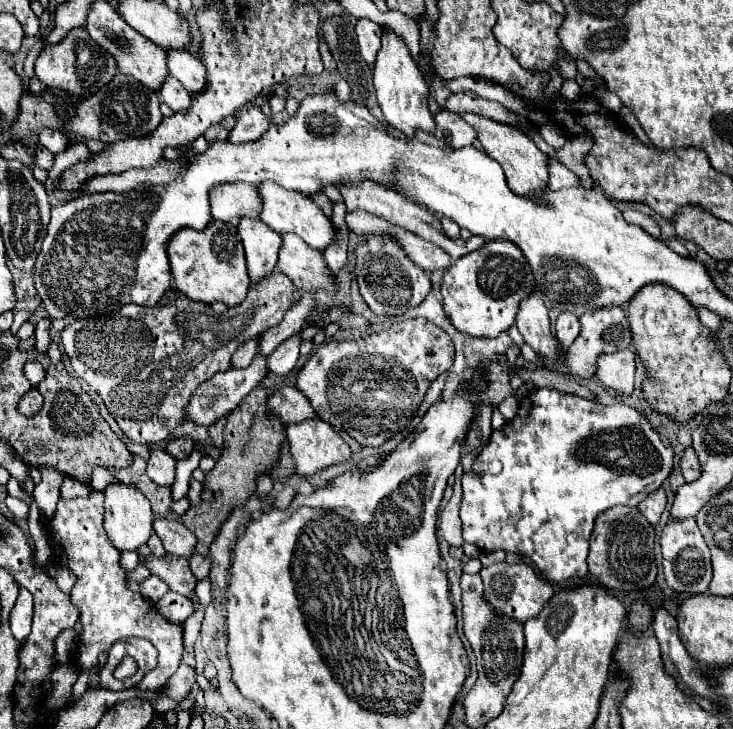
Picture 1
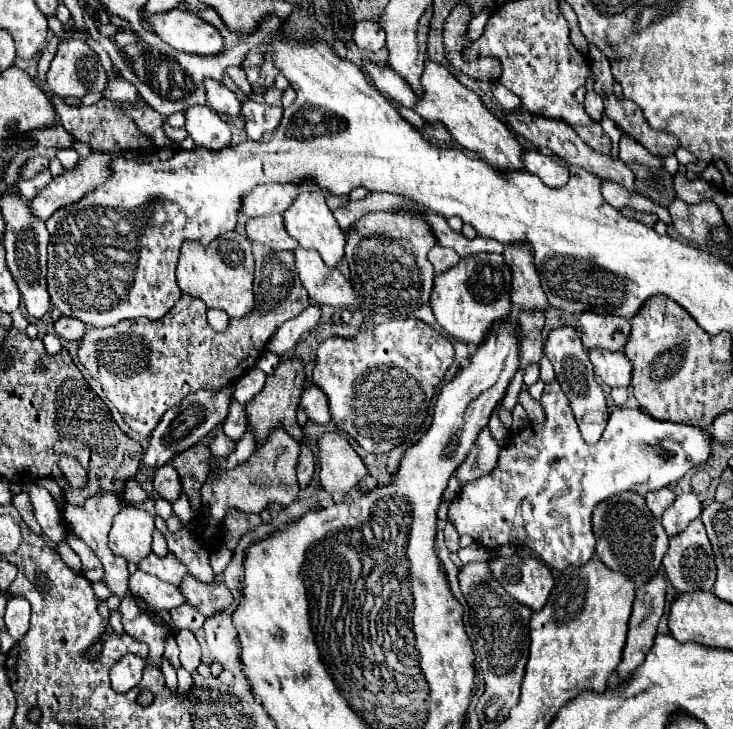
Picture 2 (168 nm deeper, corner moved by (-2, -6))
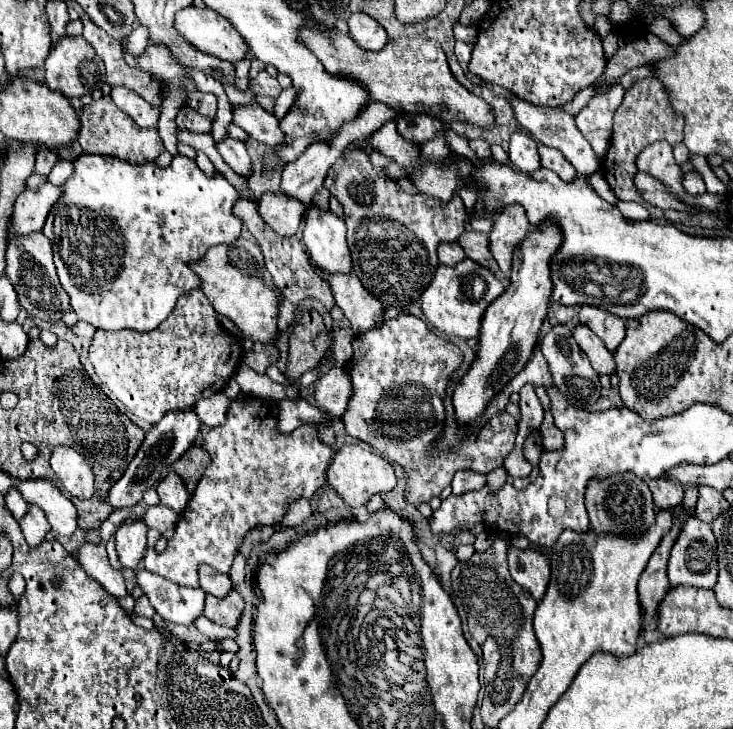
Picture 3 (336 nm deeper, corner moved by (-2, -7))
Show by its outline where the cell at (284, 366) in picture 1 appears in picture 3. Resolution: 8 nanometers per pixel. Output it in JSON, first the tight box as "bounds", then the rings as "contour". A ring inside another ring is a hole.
{"bounds":[197,391,231,427],"contour":[[[219,391],[219,395],[211,395],[207,399],[201,399],[197,407],[197,415],[201,417],[205,427],[217,427],[219,423],[225,423],[227,407],[231,405],[231,399]]]}

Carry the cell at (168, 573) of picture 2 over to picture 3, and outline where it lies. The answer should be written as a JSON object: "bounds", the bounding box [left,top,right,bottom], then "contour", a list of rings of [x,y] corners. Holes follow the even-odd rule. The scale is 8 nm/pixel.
{"bounds":[143,399,333,587],"contour":[[[249,399],[245,403],[233,401],[227,413],[227,423],[221,427],[213,427],[205,435],[203,449],[211,455],[211,465],[205,469],[191,501],[181,513],[175,525],[173,539],[169,539],[167,549],[159,557],[155,557],[155,551],[147,551],[143,557],[143,567],[147,571],[153,571],[183,587],[197,587],[197,567],[201,563],[227,573],[245,533],[251,527],[277,523],[285,515],[289,503],[299,497],[311,499],[317,489],[327,483],[325,469],[333,455],[333,449],[317,439],[317,431],[311,425],[303,425],[291,435],[279,435],[275,431],[275,403],[261,399]]]}

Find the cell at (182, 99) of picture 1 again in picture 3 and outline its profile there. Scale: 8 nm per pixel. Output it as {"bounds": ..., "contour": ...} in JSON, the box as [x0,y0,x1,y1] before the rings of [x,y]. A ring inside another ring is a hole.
{"bounds":[215,139,253,175],"contour":[[[221,139],[221,141],[215,141],[215,147],[217,151],[221,153],[221,157],[225,159],[225,163],[239,175],[249,175],[253,171],[253,163],[245,151],[245,145],[237,139]]]}

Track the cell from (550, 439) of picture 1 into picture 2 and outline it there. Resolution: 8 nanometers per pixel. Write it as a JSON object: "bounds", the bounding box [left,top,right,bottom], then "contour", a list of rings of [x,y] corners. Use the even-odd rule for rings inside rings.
{"bounds":[447,382,711,570],"contour":[[[549,382],[543,390],[541,404],[545,408],[545,426],[529,424],[521,432],[513,434],[507,446],[501,450],[495,470],[475,482],[461,488],[459,496],[453,498],[447,518],[459,534],[469,534],[483,548],[493,550],[503,544],[527,546],[531,548],[549,568],[565,570],[565,566],[579,566],[595,554],[595,536],[591,530],[591,512],[603,498],[611,494],[635,490],[647,494],[651,490],[661,490],[681,480],[691,468],[705,464],[711,456],[711,434],[699,426],[661,422],[653,420],[641,410],[615,408],[609,414],[607,428],[601,440],[593,446],[585,444],[567,396],[563,394],[559,382]]]}

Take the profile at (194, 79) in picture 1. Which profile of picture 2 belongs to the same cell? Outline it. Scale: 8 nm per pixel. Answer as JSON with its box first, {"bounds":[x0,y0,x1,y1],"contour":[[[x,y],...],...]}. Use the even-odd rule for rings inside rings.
{"bounds":[205,82,241,116],"contour":[[[205,82],[205,92],[207,92],[207,106],[211,106],[217,112],[225,112],[229,116],[241,116],[241,100],[223,84],[217,82]]]}

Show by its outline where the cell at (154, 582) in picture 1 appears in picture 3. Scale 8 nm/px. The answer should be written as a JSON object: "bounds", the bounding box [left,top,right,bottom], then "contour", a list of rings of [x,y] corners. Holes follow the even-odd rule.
{"bounds":[135,569,205,625],"contour":[[[145,569],[137,571],[135,581],[137,581],[137,587],[141,587],[143,593],[149,597],[155,611],[165,621],[189,625],[199,615],[203,615],[203,601],[205,601],[203,589],[181,587]]]}

